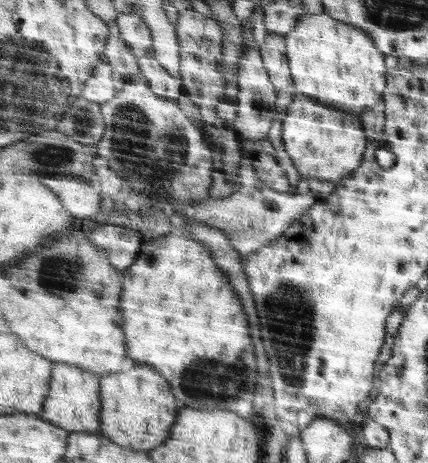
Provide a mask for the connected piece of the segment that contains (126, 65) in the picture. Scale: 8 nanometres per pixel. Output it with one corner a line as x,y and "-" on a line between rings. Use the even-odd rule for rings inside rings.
116,21
110,23
110,28
112,32
107,42
106,57
113,64
117,81
125,83
127,79
131,79
131,75
143,72
139,63
140,59
135,55
131,44
121,36
121,28

